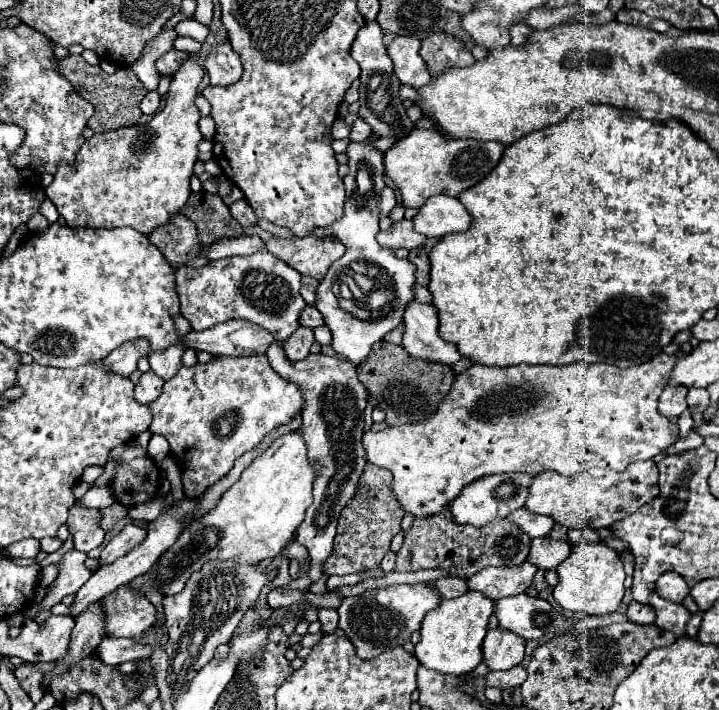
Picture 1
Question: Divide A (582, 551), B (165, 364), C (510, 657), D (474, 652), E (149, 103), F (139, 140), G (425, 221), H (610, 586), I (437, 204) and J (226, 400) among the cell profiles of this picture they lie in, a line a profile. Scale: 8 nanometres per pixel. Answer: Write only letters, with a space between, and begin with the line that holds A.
A H
B
C
D
E
F
G I
J

